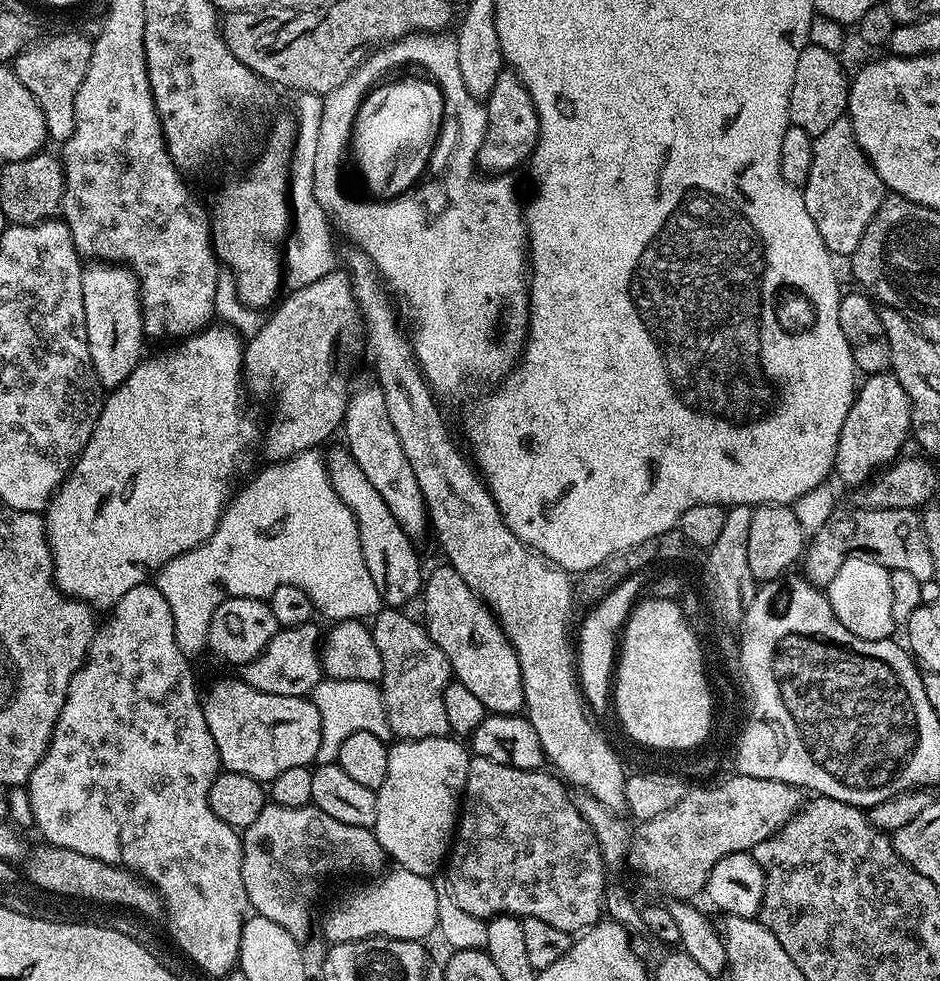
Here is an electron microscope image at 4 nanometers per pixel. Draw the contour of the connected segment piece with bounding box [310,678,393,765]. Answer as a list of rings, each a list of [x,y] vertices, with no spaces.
[[[324,678],[310,693],[310,699],[314,706],[318,706],[318,714],[322,718],[322,742],[315,759],[317,765],[333,763],[342,742],[346,742],[350,734],[369,732],[374,734],[374,738],[382,738],[386,742],[393,739],[384,709],[384,697],[375,683]]]

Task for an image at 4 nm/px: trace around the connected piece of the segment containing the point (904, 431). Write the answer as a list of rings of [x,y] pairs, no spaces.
[[[891,371],[871,373],[865,380],[868,381],[859,385],[856,401],[850,406],[850,414],[846,414],[846,422],[842,422],[834,469],[835,479],[855,486],[868,484],[874,474],[901,455],[900,447],[904,439],[909,439],[913,425],[912,401]]]

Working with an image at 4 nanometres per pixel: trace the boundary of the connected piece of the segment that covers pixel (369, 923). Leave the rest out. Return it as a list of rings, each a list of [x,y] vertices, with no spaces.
[[[393,867],[391,871],[385,871],[379,878],[369,879],[372,880],[369,884],[346,893],[325,914],[324,936],[329,945],[354,942],[371,936],[424,942],[431,932],[433,934],[437,931],[438,899],[431,879],[422,874],[410,874],[410,870],[405,868]]]

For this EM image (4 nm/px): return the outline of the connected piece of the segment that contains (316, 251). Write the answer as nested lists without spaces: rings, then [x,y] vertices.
[[[301,92],[294,104],[294,135],[289,164],[289,193],[292,197],[294,225],[284,246],[284,282],[292,290],[308,286],[335,271],[338,252],[334,246],[333,225],[314,195],[314,165],[318,148],[319,125],[322,123],[324,99],[313,92]]]

